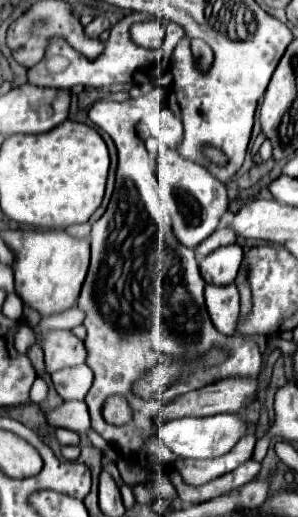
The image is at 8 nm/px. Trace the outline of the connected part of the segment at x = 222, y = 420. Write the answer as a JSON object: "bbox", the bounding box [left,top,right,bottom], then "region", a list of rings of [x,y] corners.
{"bbox":[159,414,253,458],"region":[[[215,414],[207,418],[177,418],[169,420],[159,428],[159,440],[163,446],[173,450],[181,458],[217,458],[227,454],[239,438],[253,432],[253,428],[247,424],[247,420],[241,418],[241,414]]]}

